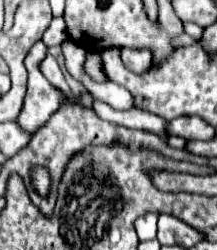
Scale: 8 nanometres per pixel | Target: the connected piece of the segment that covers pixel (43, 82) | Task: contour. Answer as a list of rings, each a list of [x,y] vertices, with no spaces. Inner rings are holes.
[[[36,41],[24,61],[28,69],[28,91],[16,123],[24,131],[30,129],[30,133],[36,133],[48,121],[48,117],[60,107],[60,101],[64,99],[64,95],[56,87],[52,87],[38,69],[38,63],[44,57],[46,45],[42,41]]]

